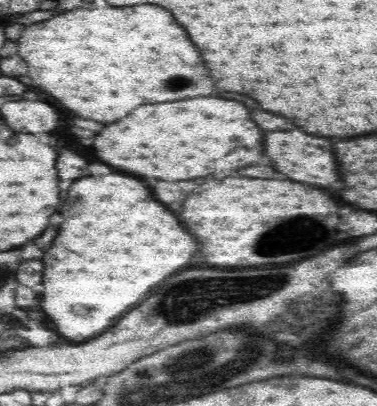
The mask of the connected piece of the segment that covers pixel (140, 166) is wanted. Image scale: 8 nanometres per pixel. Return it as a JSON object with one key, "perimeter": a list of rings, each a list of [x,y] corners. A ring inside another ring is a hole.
{"perimeter":[[[193,97],[173,103],[137,107],[129,117],[107,125],[93,141],[95,155],[117,171],[163,181],[187,181],[215,171],[265,163],[261,129],[251,121],[249,109],[219,97]]]}

